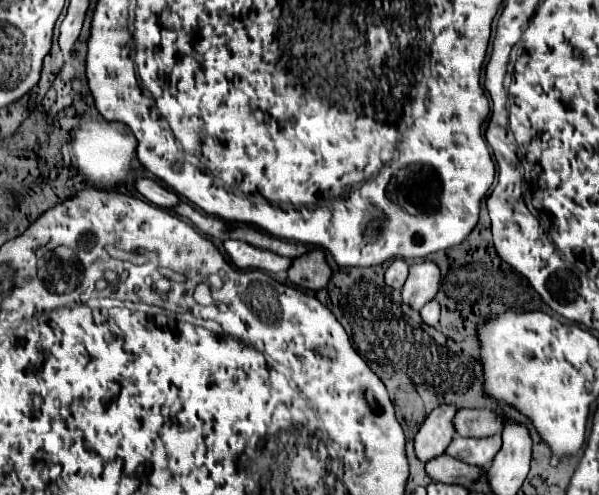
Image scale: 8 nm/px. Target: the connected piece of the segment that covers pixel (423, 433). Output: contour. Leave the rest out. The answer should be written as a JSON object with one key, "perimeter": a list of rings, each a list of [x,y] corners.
{"perimeter":[[[439,405],[431,415],[425,417],[413,441],[419,461],[427,463],[429,459],[439,457],[439,453],[445,453],[455,435],[455,429],[451,425],[451,417],[455,415],[455,411],[457,409],[451,409],[451,405]]]}

